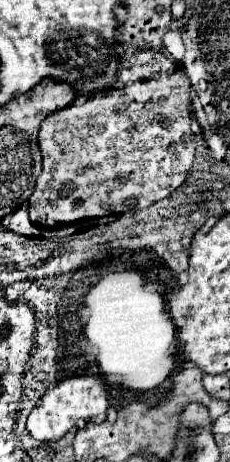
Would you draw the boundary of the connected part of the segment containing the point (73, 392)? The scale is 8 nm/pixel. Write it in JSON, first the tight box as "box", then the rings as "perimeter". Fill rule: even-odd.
{"box":[27,375,107,441],"perimeter":[[[93,375],[71,377],[47,389],[45,397],[39,399],[39,403],[35,405],[35,409],[27,419],[27,431],[37,441],[59,441],[73,427],[79,427],[81,423],[89,423],[89,421],[103,423],[105,417],[107,417],[107,399],[101,379]]]}

